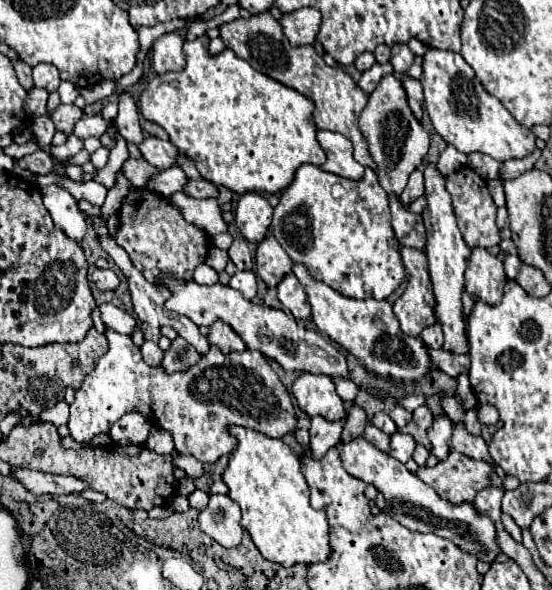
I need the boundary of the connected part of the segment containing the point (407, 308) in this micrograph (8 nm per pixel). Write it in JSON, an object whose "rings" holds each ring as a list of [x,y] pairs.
{"rings":[[[402,247],[402,261],[410,277],[408,277],[406,291],[394,303],[394,315],[400,321],[402,333],[416,337],[424,327],[436,323],[434,293],[428,275],[426,255],[418,249]]]}

